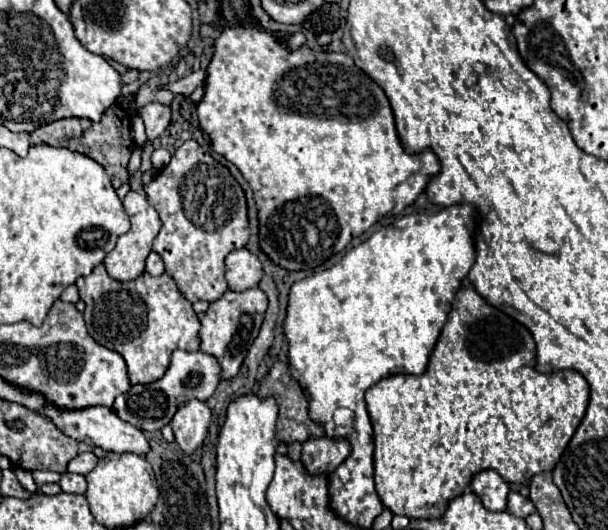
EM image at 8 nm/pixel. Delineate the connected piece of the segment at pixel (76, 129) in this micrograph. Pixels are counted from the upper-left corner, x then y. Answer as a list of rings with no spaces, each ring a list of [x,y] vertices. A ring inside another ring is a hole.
[[[111,107],[109,111],[103,113],[99,123],[93,123],[89,119],[79,119],[79,117],[69,117],[69,119],[59,119],[59,121],[47,123],[31,133],[31,143],[33,145],[47,143],[53,147],[69,147],[73,151],[81,151],[81,153],[89,155],[91,159],[95,159],[99,165],[103,165],[107,169],[107,173],[113,181],[113,187],[119,189],[123,183],[129,183],[129,179],[131,179],[127,165],[129,165],[129,157],[135,149],[135,143],[129,135],[129,125],[131,125],[129,115],[125,111],[123,111],[123,115],[113,113],[113,107]]]

